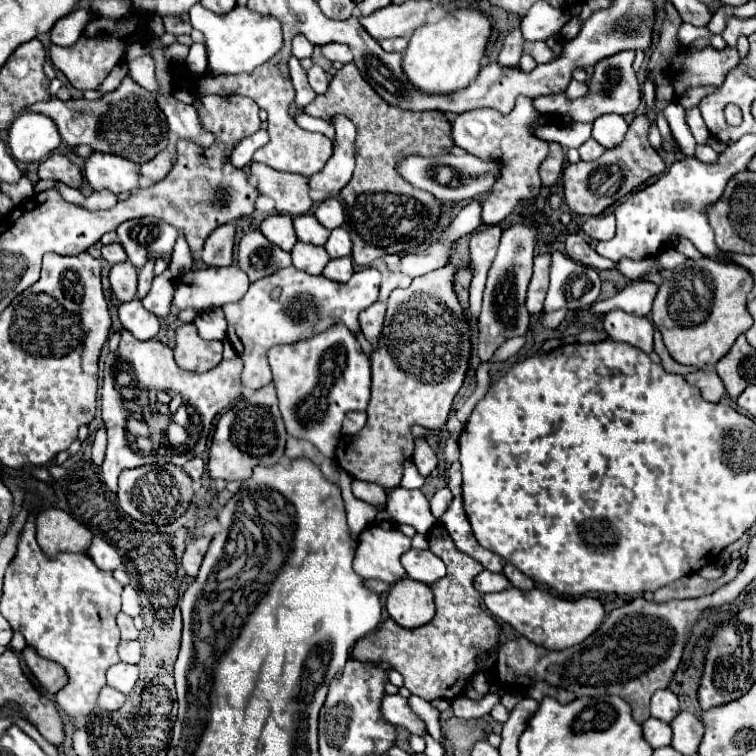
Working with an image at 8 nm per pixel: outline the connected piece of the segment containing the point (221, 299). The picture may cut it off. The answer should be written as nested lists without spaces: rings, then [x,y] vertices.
[[[238,266],[190,270],[178,278],[174,306],[178,310],[194,308],[202,312],[212,306],[238,302],[248,286],[248,276]]]

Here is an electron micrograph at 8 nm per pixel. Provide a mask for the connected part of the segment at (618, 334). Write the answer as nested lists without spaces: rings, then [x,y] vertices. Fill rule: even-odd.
[[[610,310],[602,316],[602,328],[616,342],[628,342],[642,352],[652,352],[654,326],[648,318],[640,318],[622,310]]]

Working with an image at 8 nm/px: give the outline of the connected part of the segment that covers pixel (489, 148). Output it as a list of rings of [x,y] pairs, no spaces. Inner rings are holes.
[[[520,96],[510,114],[498,116],[494,108],[478,108],[472,112],[462,112],[452,122],[452,138],[454,146],[460,146],[464,152],[478,156],[484,162],[498,162],[500,174],[494,186],[488,190],[488,196],[482,200],[482,224],[492,226],[504,222],[510,214],[520,212],[520,208],[536,202],[540,194],[540,176],[538,166],[548,154],[548,144],[530,134],[530,140],[522,134],[522,128],[528,128],[534,120],[538,120],[540,112],[532,106],[532,98]]]

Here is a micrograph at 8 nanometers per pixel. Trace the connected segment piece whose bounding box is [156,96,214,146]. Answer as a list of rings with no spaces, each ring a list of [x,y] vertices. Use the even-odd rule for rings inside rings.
[[[156,96],[156,100],[168,118],[170,132],[174,132],[178,138],[194,140],[200,146],[208,146],[214,140],[214,136],[200,126],[194,106],[184,104],[174,96]]]

